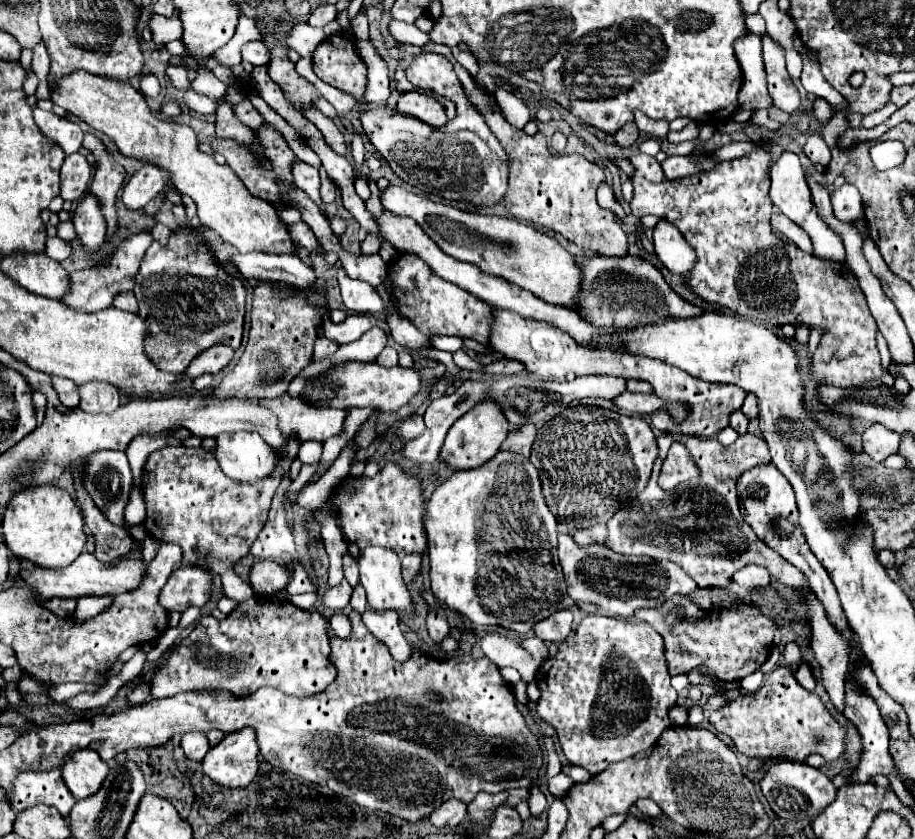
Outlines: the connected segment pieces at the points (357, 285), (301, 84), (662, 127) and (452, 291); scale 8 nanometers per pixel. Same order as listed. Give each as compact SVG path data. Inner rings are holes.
M343 267L337 272L339 288L345 308L353 314L373 314L385 312L385 302L377 296L375 288L362 280L349 280Z
M271 58L271 62L267 64L267 74L275 84L281 86L291 106L297 110L314 106L315 97L319 92L311 82L297 74L295 62L291 62L289 58Z
M639 110L635 112L635 124L639 130L655 138L665 138L669 132L669 124L665 120L647 120L647 116L643 116Z
M399 254L391 264L391 282L395 284L393 290L393 302L401 316L407 316L419 332L425 336L461 336L461 338L473 338L479 344L489 342L491 332L491 306L477 296L469 294L467 290L443 280L437 276L419 256L415 254Z

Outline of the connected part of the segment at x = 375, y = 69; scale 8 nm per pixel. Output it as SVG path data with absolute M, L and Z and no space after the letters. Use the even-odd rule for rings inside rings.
M357 40L357 54L367 66L367 88L363 92L365 104L381 104L389 98L389 70L387 62L377 54L369 40Z

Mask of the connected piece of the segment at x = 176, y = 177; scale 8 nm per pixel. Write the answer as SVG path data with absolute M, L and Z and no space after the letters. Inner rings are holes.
M73 72L67 76L67 80L63 80L63 84L53 88L51 100L95 130L105 132L121 154L169 172L171 184L181 194L193 198L201 224L217 232L241 254L251 250L267 254L297 252L297 248L291 244L291 236L281 226L281 218L275 208L247 192L231 168L219 166L209 154L203 154L191 126L177 124L173 120L159 120L153 116L145 98L131 84L119 84L119 80L103 80L101 76L91 76L89 72Z

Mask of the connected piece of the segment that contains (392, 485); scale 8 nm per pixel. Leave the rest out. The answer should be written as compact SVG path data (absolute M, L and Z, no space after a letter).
M389 462L375 478L343 478L343 482L333 488L329 500L339 518L345 542L367 542L367 546L381 546L393 550L401 558L405 584L415 580L415 576L421 570L423 552L427 548L427 534L423 526L425 498L421 482L415 476L405 474L397 464Z

